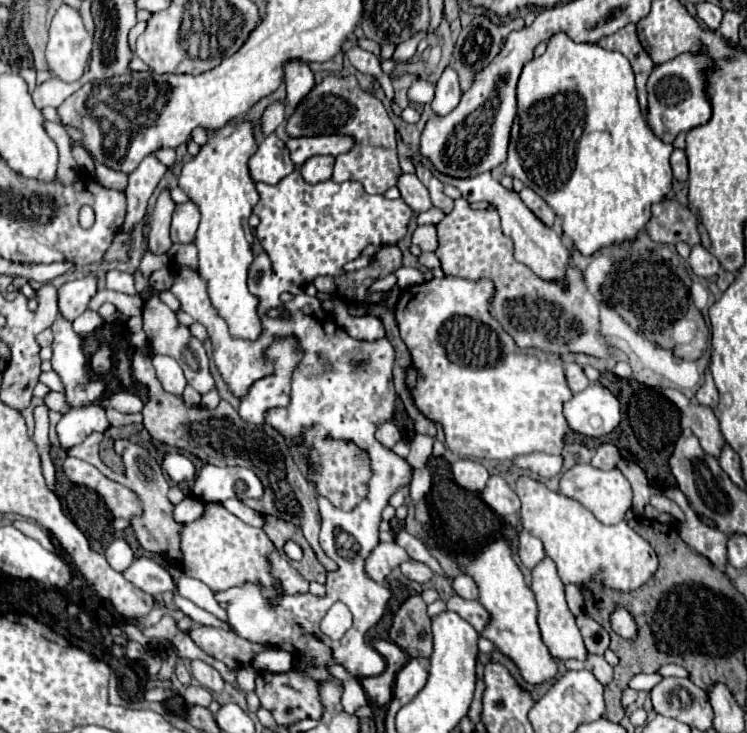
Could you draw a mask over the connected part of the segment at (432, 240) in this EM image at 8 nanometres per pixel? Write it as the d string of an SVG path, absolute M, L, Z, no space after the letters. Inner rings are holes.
M418 226L412 234L412 244L420 246L424 252L432 252L438 246L436 228L434 226Z

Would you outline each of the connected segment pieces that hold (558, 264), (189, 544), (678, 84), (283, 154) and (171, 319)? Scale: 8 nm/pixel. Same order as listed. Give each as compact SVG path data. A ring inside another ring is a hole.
M418 154L410 156L410 160L414 162L414 166L418 166L422 162L426 168L432 168L434 176L440 182L456 186L468 202L488 202L490 206L494 206L502 220L502 232L508 238L512 238L512 242L514 242L514 258L518 262L526 264L528 268L532 268L532 272L536 272L540 278L546 278L546 280L558 280L564 276L564 268L566 268L566 264L570 264L570 252L562 244L560 236L550 226L544 226L544 222L540 222L540 218L536 218L536 214L532 214L532 210L522 202L518 192L504 188L498 180L494 180L490 176L490 172L476 174L472 178L448 178L448 174L440 174L432 166L432 162L428 162L426 158L420 158Z
M208 504L206 516L182 530L182 554L184 554L184 574L202 580L212 588L212 592L226 590L230 586L240 586L246 580L260 580L266 586L266 596L280 594L276 582L268 574L266 556L276 550L262 528L254 528L230 514L222 504Z
M706 52L680 54L670 62L654 68L648 78L648 114L646 122L650 130L664 142L672 142L680 132L688 132L700 124L706 124L712 116L712 106L706 98L706 76L704 70L712 66Z
M270 134L260 142L258 152L248 162L248 168L252 180L264 184L276 184L296 170L296 166L292 166L292 160L288 158L286 144L276 134Z
M156 292L146 298L142 318L144 318L144 332L146 332L146 336L148 336L148 344L152 346L154 354L172 356L176 362L180 362L188 384L190 384L194 390L198 390L200 394L208 392L208 390L214 386L214 380L212 380L212 374L210 374L210 370L208 370L208 356L206 356L206 350L204 350L204 344L190 334L190 328L188 328L188 326L184 326L184 324L178 322L176 312L170 310L170 308L158 298Z

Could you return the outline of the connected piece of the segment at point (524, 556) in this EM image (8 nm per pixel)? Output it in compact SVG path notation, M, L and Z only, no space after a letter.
M526 530L520 532L520 550L518 550L518 556L524 564L524 568L532 570L532 566L536 566L538 562L544 560L544 548L542 548L542 542L534 536L530 536Z

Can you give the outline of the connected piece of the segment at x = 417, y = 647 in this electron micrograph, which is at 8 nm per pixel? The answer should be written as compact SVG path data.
M418 594L406 598L394 614L390 638L410 654L410 658L432 654L430 616L426 614L426 602Z

